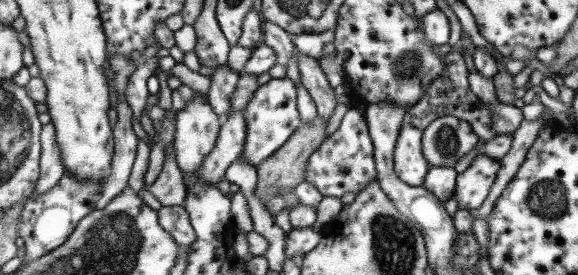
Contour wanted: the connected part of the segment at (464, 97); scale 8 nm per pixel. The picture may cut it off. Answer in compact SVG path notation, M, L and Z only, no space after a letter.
M453 52L448 55L447 60L449 60L449 68L445 70L444 74L434 79L425 90L425 95L406 111L402 131L397 140L395 171L410 186L422 186L432 167L425 157L423 138L428 126L438 118L451 115L466 120L473 126L474 133L485 142L497 137L494 132L494 124L492 124L490 107L470 88L469 70L464 62L464 56L460 52Z

